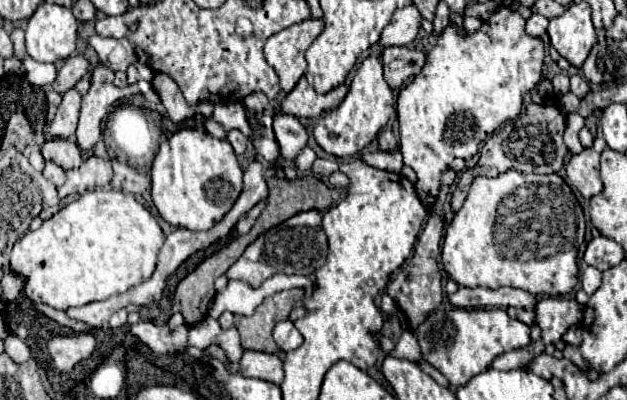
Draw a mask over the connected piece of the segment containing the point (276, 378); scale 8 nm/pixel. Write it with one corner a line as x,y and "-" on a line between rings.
245,352
241,358
241,374
247,378
259,378
273,384
283,382
283,362
277,354

